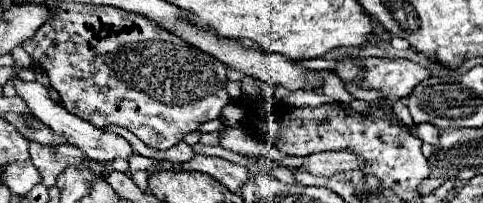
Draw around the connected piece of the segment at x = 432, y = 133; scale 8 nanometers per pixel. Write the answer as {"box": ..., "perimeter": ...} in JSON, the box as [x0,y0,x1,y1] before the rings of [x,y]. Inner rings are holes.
{"box":[415,124,441,146],"perimeter":[[[421,124],[421,126],[415,128],[415,134],[417,134],[423,142],[427,142],[427,144],[431,144],[431,146],[437,146],[441,130],[435,128],[435,126],[431,126],[431,124]]]}

